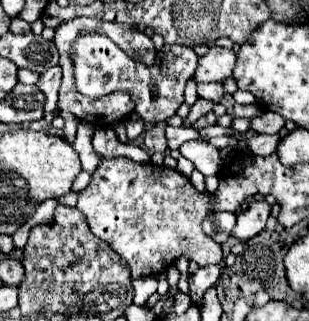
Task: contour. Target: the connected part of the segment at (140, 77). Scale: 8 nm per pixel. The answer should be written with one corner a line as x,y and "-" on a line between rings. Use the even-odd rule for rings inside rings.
85,35
73,43
73,63
75,63
75,81
77,89
87,97
103,97
113,91
129,91
133,93
133,101
137,101
135,113
145,123
159,123
173,117
183,103
183,89
187,79
197,69
197,53
185,45
163,45
157,53
153,65
137,63
127,57
109,37
105,35

